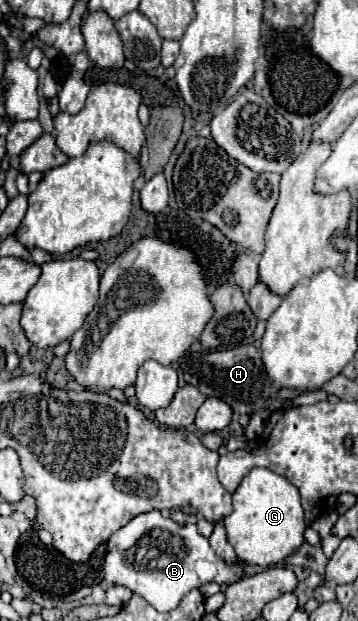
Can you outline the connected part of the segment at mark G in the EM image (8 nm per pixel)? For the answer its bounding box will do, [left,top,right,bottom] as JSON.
[222,467,308,567]

